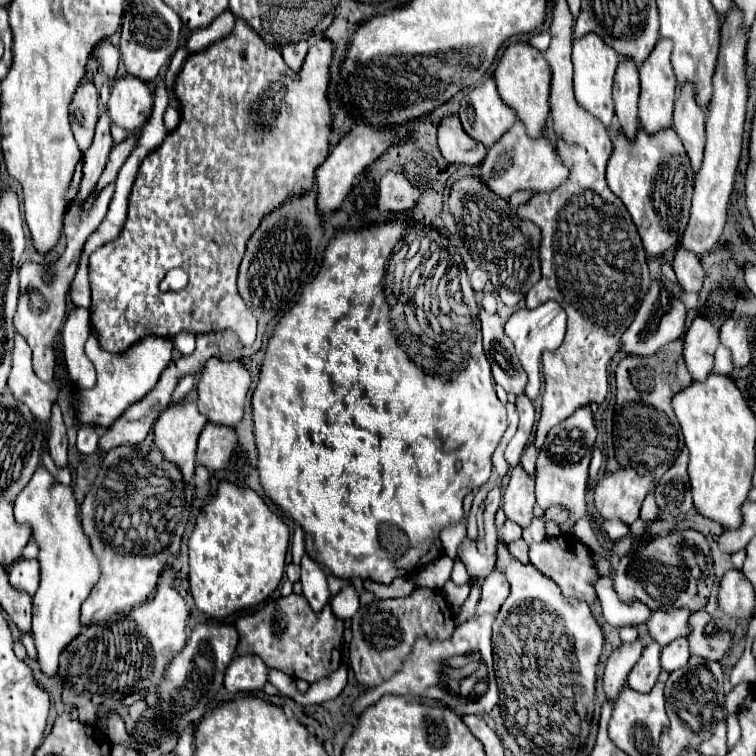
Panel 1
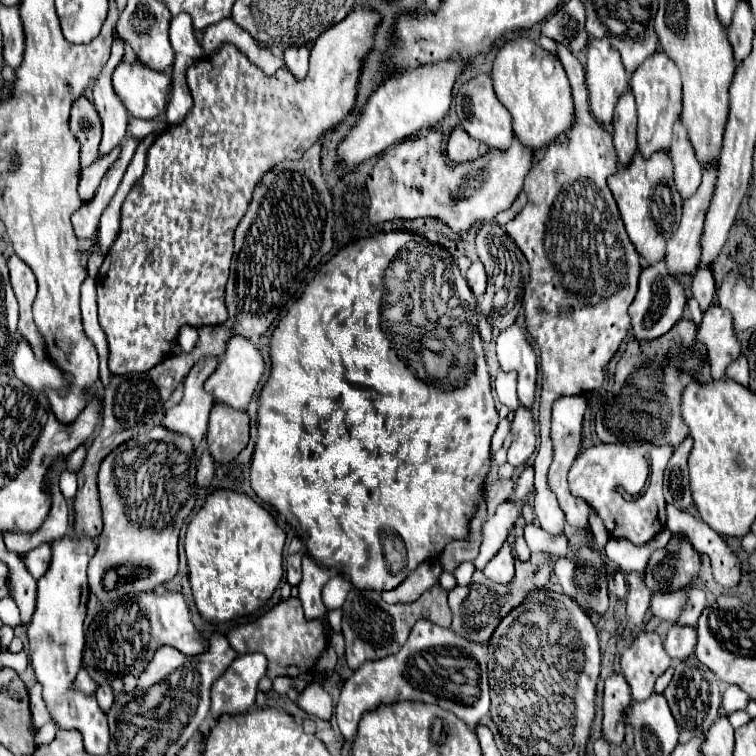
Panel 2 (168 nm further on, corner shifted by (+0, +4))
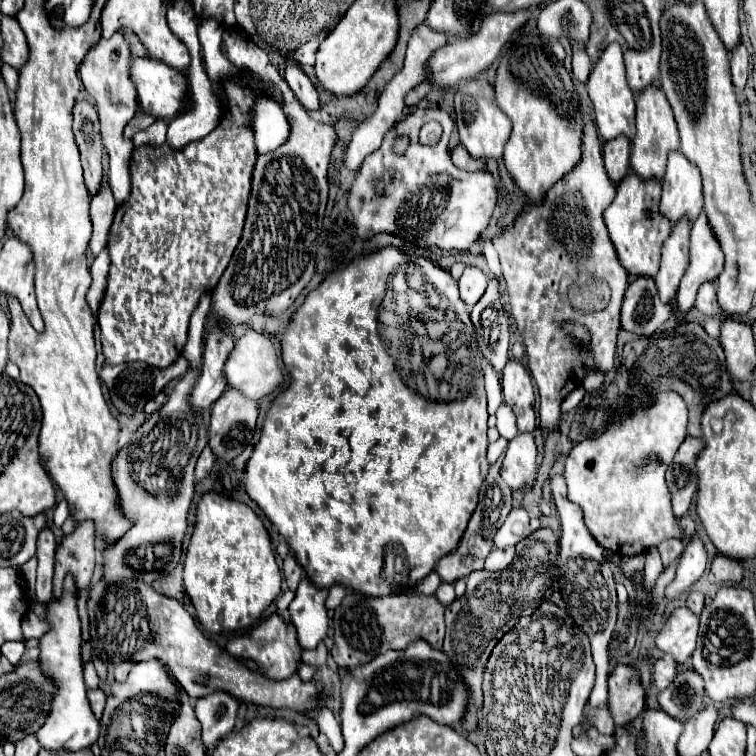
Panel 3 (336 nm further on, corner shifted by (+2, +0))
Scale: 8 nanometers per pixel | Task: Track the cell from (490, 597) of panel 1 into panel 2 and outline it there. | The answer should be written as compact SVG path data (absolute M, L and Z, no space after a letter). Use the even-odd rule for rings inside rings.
M508 541L488 561L488 565L484 567L484 575L492 583L498 583L498 585L508 585L512 581L512 577L514 577L514 557L512 557L512 549L510 549Z

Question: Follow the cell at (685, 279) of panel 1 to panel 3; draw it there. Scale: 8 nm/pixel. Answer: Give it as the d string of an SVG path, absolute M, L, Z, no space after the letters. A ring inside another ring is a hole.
M704 283L698 291L698 299L696 299L696 309L706 315L706 317L722 317L722 309L716 301L716 285L714 283Z

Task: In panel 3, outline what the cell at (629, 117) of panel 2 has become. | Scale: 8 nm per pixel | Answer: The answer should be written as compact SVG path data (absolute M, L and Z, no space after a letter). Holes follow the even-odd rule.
M614 137L604 143L604 165L608 177L614 183L620 183L630 169L630 141L626 137Z

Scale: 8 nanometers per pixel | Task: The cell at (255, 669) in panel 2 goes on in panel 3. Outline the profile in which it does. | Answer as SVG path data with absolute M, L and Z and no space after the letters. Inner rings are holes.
M216 691L208 697L200 697L196 699L194 709L202 725L202 741L208 749L212 749L234 729L238 701L228 693Z

